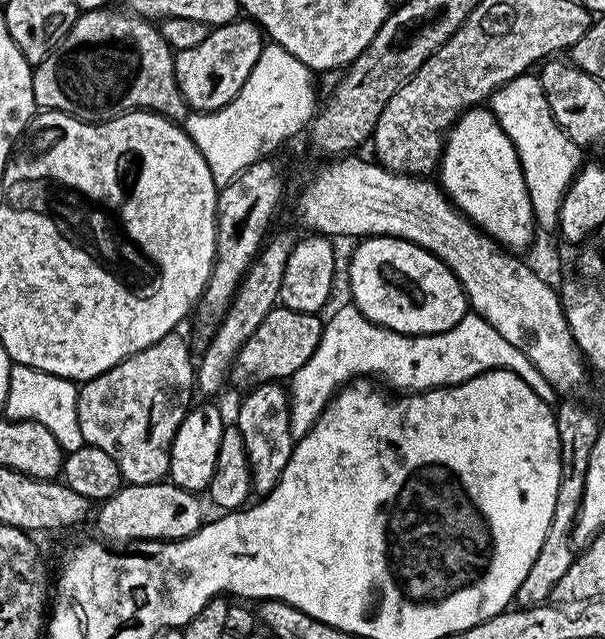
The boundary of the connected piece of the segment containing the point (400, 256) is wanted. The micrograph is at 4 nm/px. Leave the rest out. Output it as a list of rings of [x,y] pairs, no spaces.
[[[400,237],[361,240],[348,265],[351,304],[368,321],[410,335],[450,331],[469,312],[468,297],[458,279],[430,251]]]

